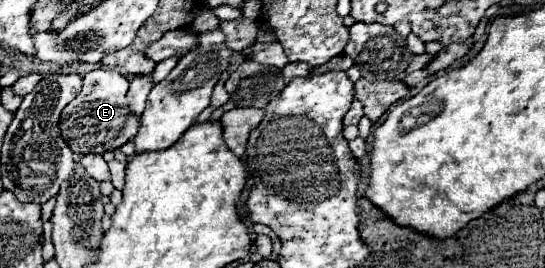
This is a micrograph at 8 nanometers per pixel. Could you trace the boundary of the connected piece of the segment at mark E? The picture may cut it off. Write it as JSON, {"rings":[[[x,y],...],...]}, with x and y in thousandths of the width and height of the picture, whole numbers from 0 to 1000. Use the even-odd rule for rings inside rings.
{"rings":[[[172,257],[158,272],[150,340],[114,407],[110,429],[110,496],[139,578],[209,563],[250,504],[253,444],[235,414],[231,340],[235,295],[217,265]]]}

